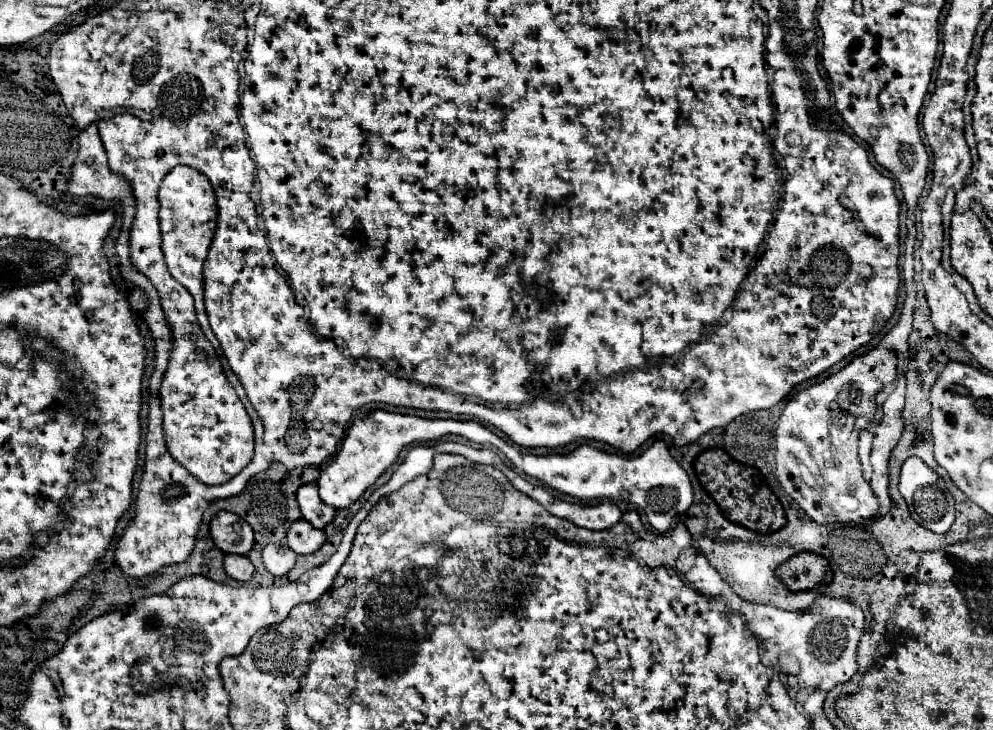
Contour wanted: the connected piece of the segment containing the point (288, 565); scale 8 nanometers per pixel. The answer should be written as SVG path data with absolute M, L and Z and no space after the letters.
M275 544L263 548L263 564L273 576L285 576L295 566L295 558L297 554L291 548L279 548Z

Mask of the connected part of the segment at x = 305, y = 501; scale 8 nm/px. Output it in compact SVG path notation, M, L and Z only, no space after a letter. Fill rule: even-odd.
M317 482L303 484L297 492L297 502L303 512L303 518L315 526L315 528L325 528L333 518L335 518L335 508L327 506L319 494L317 494Z

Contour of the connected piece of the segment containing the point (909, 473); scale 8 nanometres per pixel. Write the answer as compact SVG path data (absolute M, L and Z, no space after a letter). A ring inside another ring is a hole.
M907 458L901 468L901 482L899 482L899 492L905 498L911 518L917 520L917 524L923 524L935 534L945 534L949 532L951 524L955 522L955 502L947 502L945 486L939 478L937 472L933 472L921 458Z

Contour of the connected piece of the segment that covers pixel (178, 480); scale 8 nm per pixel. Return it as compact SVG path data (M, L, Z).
M149 310L145 312L145 322L155 338L155 372L149 380L149 432L147 432L147 454L145 454L145 472L141 478L141 488L137 496L137 514L129 522L125 534L121 536L115 558L119 568L129 576L145 576L153 574L163 566L185 562L195 546L195 536L201 526L203 512L213 500L219 498L231 498L243 492L249 478L267 470L273 462L273 456L257 454L253 456L251 464L243 468L233 480L225 482L223 486L207 486L199 480L195 480L181 464L177 464L171 454L167 452L165 438L163 438L163 412L159 404L159 388L163 380L163 372L167 370L167 362L171 356L171 344L163 344L163 326L157 326L157 316L149 316Z

